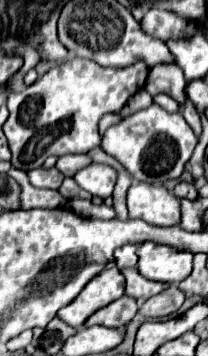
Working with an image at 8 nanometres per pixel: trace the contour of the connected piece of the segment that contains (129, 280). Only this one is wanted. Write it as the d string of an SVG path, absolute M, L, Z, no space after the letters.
M122 268L120 270L126 278L126 294L136 298L136 300L148 300L154 294L160 294L168 284L162 282L150 282L144 276L140 276L140 272L136 268Z

